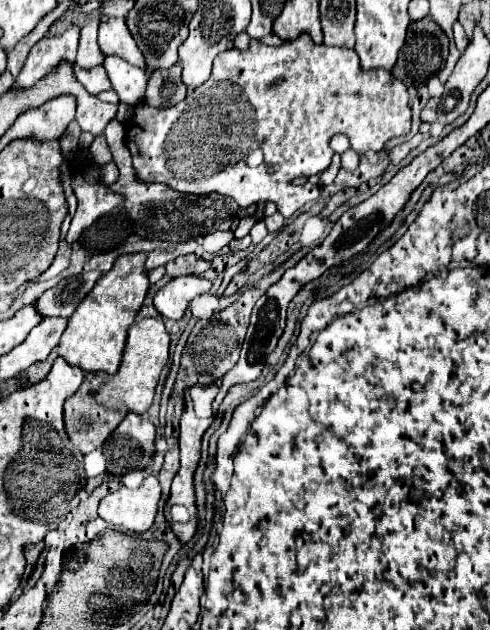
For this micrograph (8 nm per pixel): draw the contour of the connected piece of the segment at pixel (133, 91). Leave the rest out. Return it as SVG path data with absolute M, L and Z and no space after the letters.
M106 56L103 66L120 103L136 105L142 100L148 84L148 76L142 68L136 68L118 56Z

